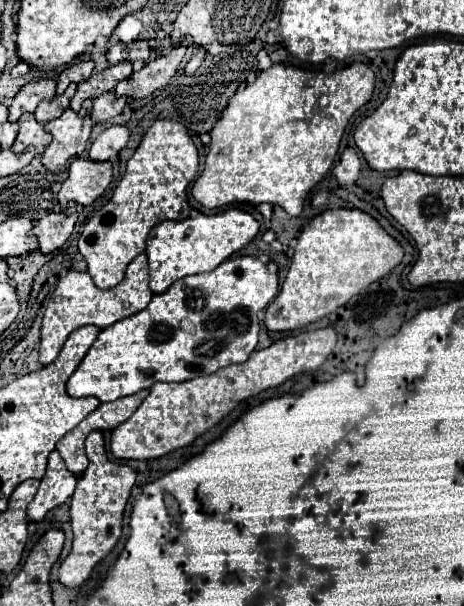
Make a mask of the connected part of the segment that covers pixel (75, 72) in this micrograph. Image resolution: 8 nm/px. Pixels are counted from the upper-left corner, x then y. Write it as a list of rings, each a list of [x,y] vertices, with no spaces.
[[[78,61],[72,67],[64,69],[60,73],[60,77],[58,77],[58,89],[56,89],[56,93],[62,95],[70,83],[82,83],[82,81],[90,79],[92,71],[94,71],[94,61]]]

